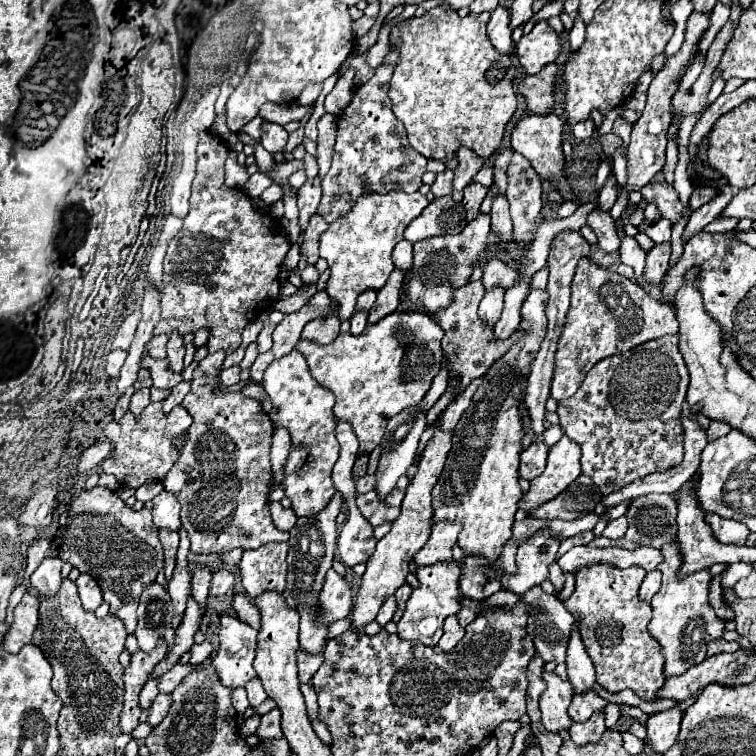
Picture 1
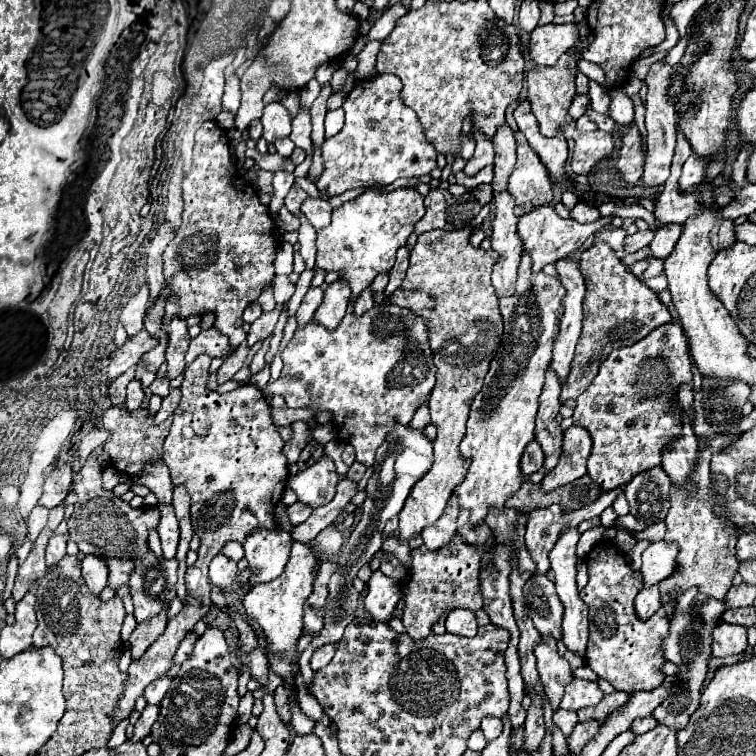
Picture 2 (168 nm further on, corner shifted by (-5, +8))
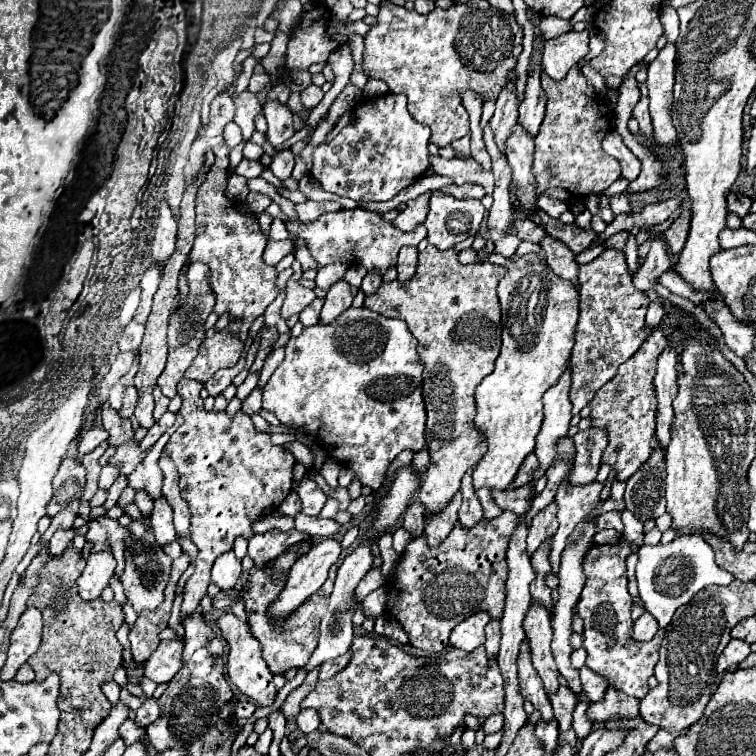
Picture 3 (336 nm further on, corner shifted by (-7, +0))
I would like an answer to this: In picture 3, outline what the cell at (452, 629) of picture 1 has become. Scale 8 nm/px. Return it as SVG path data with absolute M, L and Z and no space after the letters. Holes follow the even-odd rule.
M484 611L470 615L462 623L458 623L456 629L452 629L450 645L460 647L464 651L474 651L476 647L480 647L484 643L484 627L488 621L490 621L490 617Z

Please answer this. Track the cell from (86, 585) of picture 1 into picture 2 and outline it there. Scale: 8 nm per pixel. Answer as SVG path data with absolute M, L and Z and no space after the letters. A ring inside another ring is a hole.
M86 555L82 559L82 577L88 585L88 589L98 595L106 587L108 579L108 565L104 559L98 559L96 555Z

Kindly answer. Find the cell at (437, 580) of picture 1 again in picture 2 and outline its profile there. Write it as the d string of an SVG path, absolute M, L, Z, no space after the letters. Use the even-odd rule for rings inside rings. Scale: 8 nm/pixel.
M454 535L450 543L446 543L438 551L428 551L424 545L410 551L410 573L402 585L404 593L404 615L402 623L406 633L418 641L430 635L444 633L444 619L452 609L472 609L478 611L484 605L480 595L480 561L484 551L494 543L494 535L486 541L486 547L472 547L460 535Z

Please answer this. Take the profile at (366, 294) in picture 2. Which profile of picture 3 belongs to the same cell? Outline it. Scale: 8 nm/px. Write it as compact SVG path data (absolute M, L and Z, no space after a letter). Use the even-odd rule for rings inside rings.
M372 271L372 273L368 273L368 275L364 277L364 281L362 281L362 287L360 287L360 289L362 289L362 291L364 291L364 295L368 297L368 295L372 295L372 293L380 287L380 283L382 283L382 281L380 281L380 275Z

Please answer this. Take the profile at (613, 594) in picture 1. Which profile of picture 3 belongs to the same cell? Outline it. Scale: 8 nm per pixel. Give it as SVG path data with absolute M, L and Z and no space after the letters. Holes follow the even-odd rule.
M620 541L614 545L594 545L584 561L586 585L578 601L578 615L584 619L584 649L588 653L586 667L602 675L608 687L616 687L626 695L644 699L648 695L648 679L654 673L658 661L658 649L664 633L658 631L648 643L632 643L632 617L630 605L632 597L628 593L626 579L626 557L630 555L630 545ZM614 641L614 645L610 645Z

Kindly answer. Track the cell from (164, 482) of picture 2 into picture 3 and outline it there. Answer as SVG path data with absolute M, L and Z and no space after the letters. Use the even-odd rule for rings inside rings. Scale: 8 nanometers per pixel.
M178 413L175 424L170 427L153 447L148 451L148 455L144 457L144 461L136 467L136 471L132 475L128 475L128 485L136 491L146 491L152 499L162 497L162 481L164 475L158 467L158 459L169 441L172 434L184 422L183 417Z

